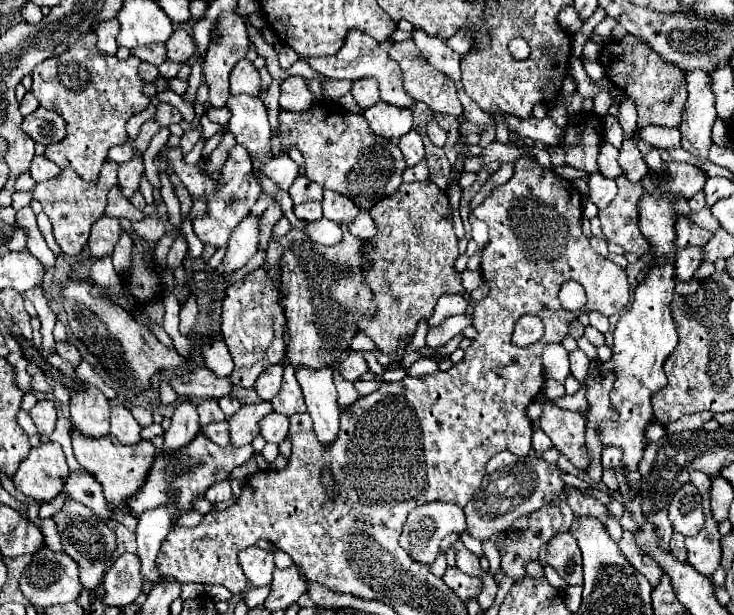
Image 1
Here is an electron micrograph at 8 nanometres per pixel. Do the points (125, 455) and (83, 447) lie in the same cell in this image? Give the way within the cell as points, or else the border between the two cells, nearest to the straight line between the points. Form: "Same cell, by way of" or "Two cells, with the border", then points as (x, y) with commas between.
Same cell, by way of (104, 453)

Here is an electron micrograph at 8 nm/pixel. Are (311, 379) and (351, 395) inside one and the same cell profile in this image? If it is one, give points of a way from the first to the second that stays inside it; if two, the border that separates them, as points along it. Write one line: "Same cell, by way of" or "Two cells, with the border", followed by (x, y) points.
Two cells, with the border (333, 369), (333, 383), (338, 393), (337, 401), (341, 409)

